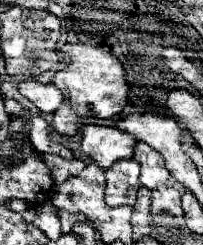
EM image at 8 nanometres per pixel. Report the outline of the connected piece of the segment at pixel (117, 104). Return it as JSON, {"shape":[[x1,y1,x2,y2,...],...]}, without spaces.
{"shape":[[68,45,72,47,70,63,66,69,58,71,52,79,52,83,62,91,64,103,58,111,52,115,52,129,60,135,72,137,80,129,80,119,96,117,96,119,110,119,128,103,128,85,126,85,126,73,122,63,108,51,100,47,90,45]]}

